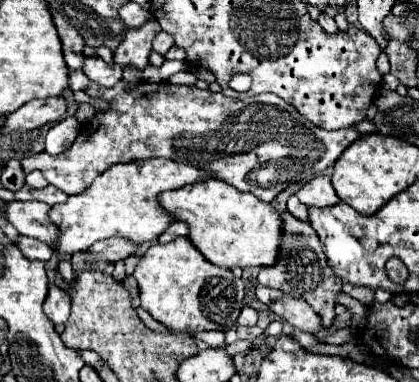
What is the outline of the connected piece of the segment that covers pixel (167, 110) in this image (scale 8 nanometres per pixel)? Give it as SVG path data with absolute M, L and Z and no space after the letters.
M119 79L115 87L101 87L97 83L91 83L85 93L91 99L101 99L109 107L95 111L95 117L83 125L81 133L73 141L73 145L63 151L61 155L49 155L41 153L37 157L27 157L21 161L25 173L31 173L33 169L39 169L45 179L63 189L67 195L77 195L85 191L93 179L109 169L115 163L129 163L137 159L151 159L151 157L163 157L173 159L177 163L191 163L195 167L205 169L215 179L221 179L239 191L249 191L257 199L269 203L275 195L279 195L287 185L291 183L305 183L311 177L325 171L329 165L333 165L339 155L359 137L355 127L327 131L305 117L299 115L293 105L285 103L277 95L267 95L267 101L247 103L241 99L225 97L223 93L211 93L209 89L199 89L195 85L173 85L173 83L147 83L141 81L137 85L127 83L125 79Z

